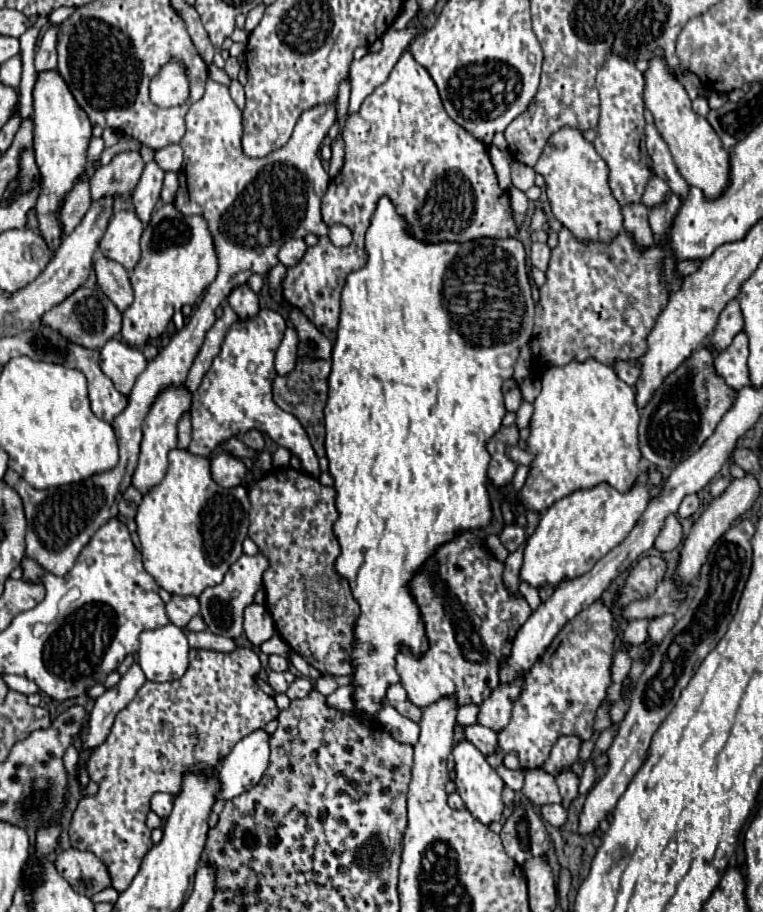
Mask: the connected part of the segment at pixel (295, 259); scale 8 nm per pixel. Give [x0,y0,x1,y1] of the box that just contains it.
[278,238,306,268]

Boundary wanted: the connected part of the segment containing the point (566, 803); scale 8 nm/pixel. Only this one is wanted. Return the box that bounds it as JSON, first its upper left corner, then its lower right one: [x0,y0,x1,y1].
[556,770,580,810]

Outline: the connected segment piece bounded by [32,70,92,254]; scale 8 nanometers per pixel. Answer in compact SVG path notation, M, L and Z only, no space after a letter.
M58 70L38 74L34 86L34 156L40 170L40 196L36 202L36 218L38 230L46 240L50 252L56 252L56 240L62 238L62 226L58 226L58 218L62 212L62 204L68 192L74 188L78 176L86 170L86 152L92 138L92 124L86 112L78 106L74 96L70 94L66 82L58 74Z

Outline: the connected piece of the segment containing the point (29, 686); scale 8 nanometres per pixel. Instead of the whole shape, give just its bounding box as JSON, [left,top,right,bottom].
[4,674,40,694]

